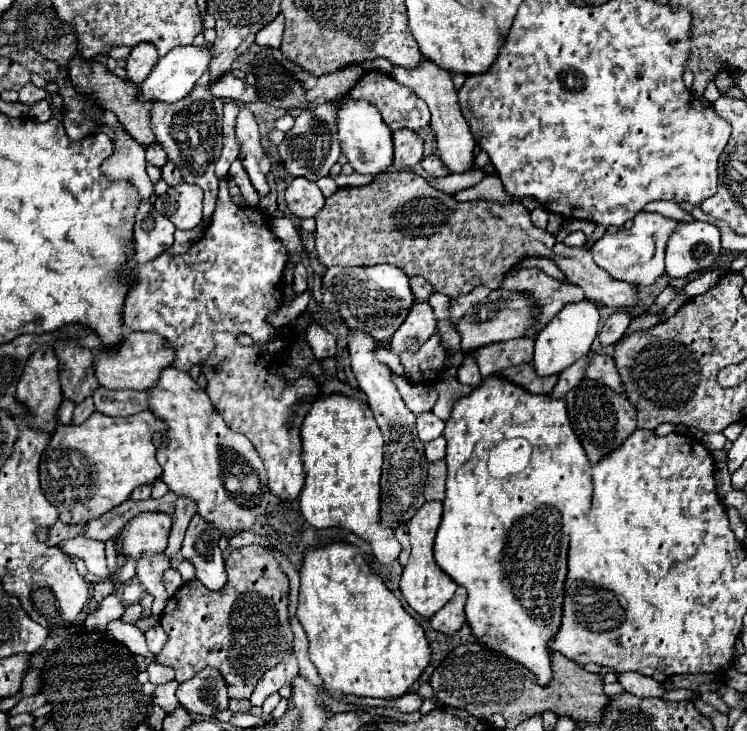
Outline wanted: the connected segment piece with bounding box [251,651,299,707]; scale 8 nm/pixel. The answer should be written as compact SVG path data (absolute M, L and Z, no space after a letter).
M287 651L285 657L281 659L279 665L271 667L269 671L265 671L265 675L259 679L253 695L251 695L251 705L263 705L263 701L279 691L283 685L291 685L293 679L297 677L299 673L299 667L297 667L297 659L293 655L293 651Z

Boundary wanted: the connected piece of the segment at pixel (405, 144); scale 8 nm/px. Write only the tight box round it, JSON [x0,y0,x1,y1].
[393,129,423,169]

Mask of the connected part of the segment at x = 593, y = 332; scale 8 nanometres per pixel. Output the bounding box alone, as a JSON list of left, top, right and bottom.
[533,299,599,377]

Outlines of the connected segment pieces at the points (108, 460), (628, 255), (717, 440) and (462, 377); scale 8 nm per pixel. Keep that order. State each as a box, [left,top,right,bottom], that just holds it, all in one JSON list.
[[39,411,167,525],[591,211,679,287],[701,433,727,451],[457,355,481,385]]

